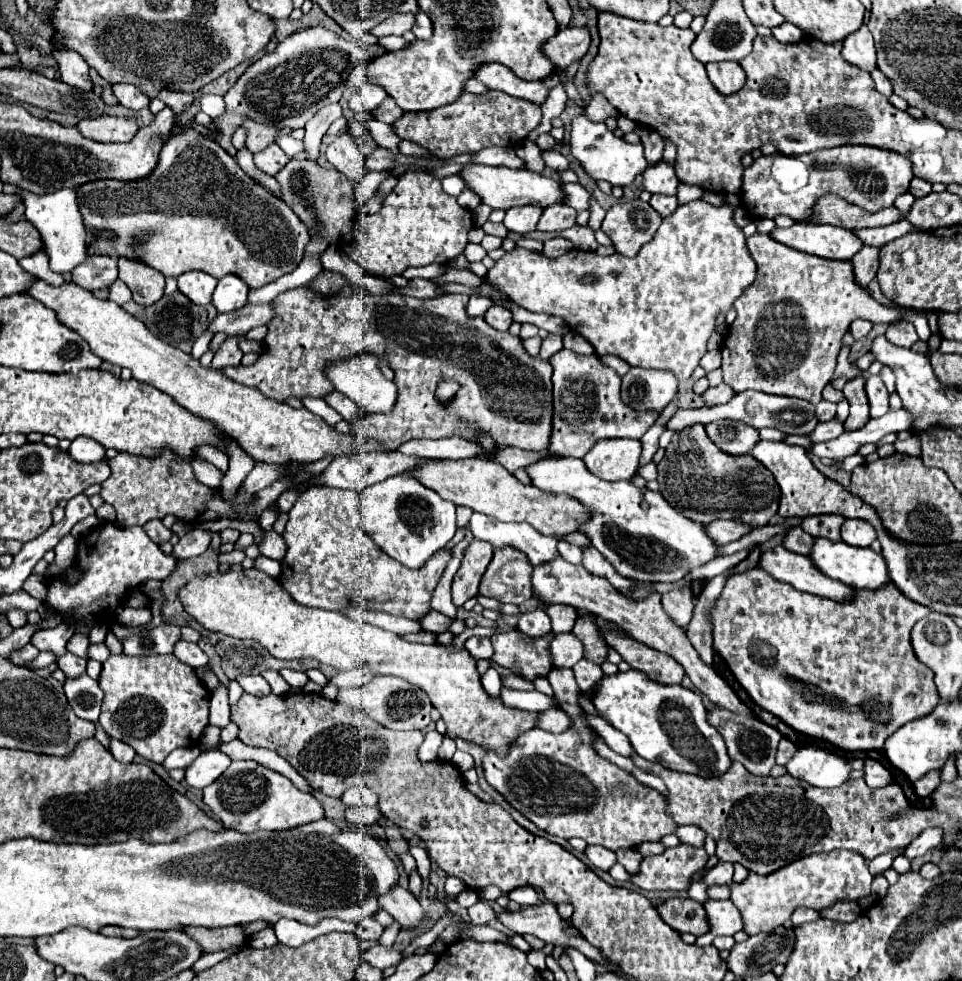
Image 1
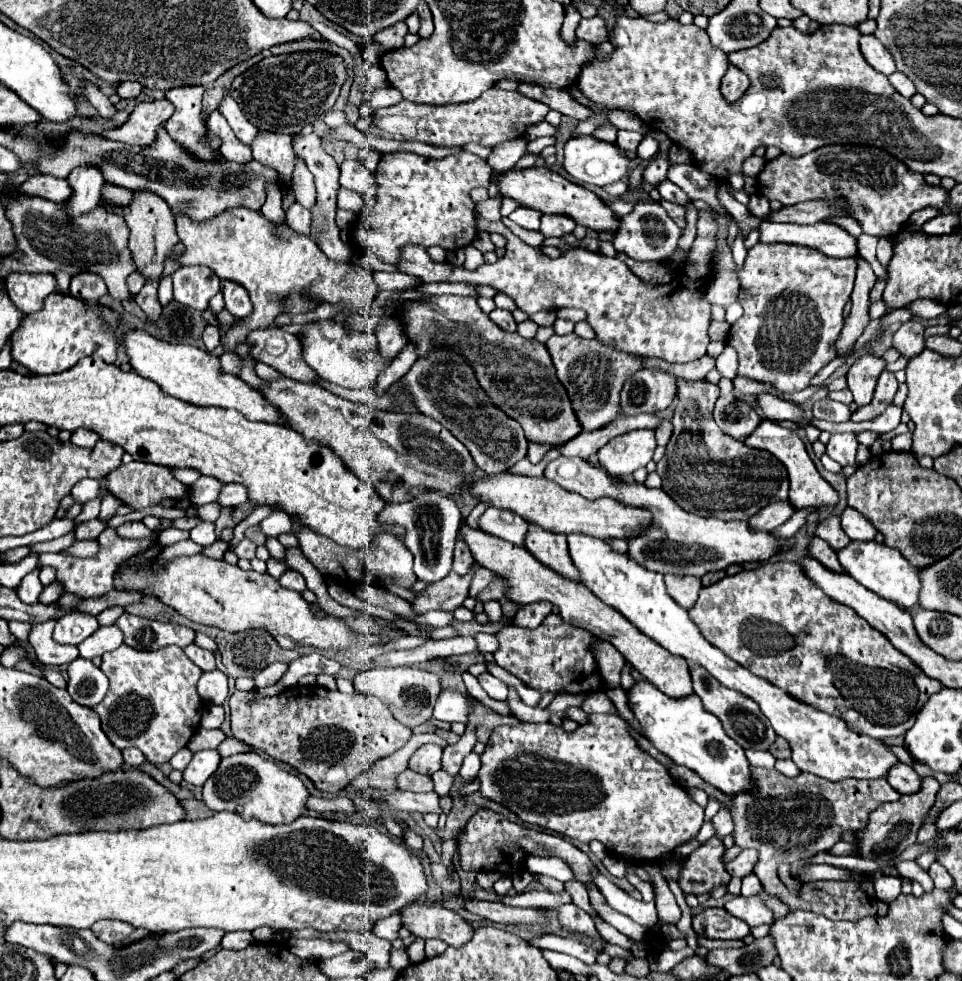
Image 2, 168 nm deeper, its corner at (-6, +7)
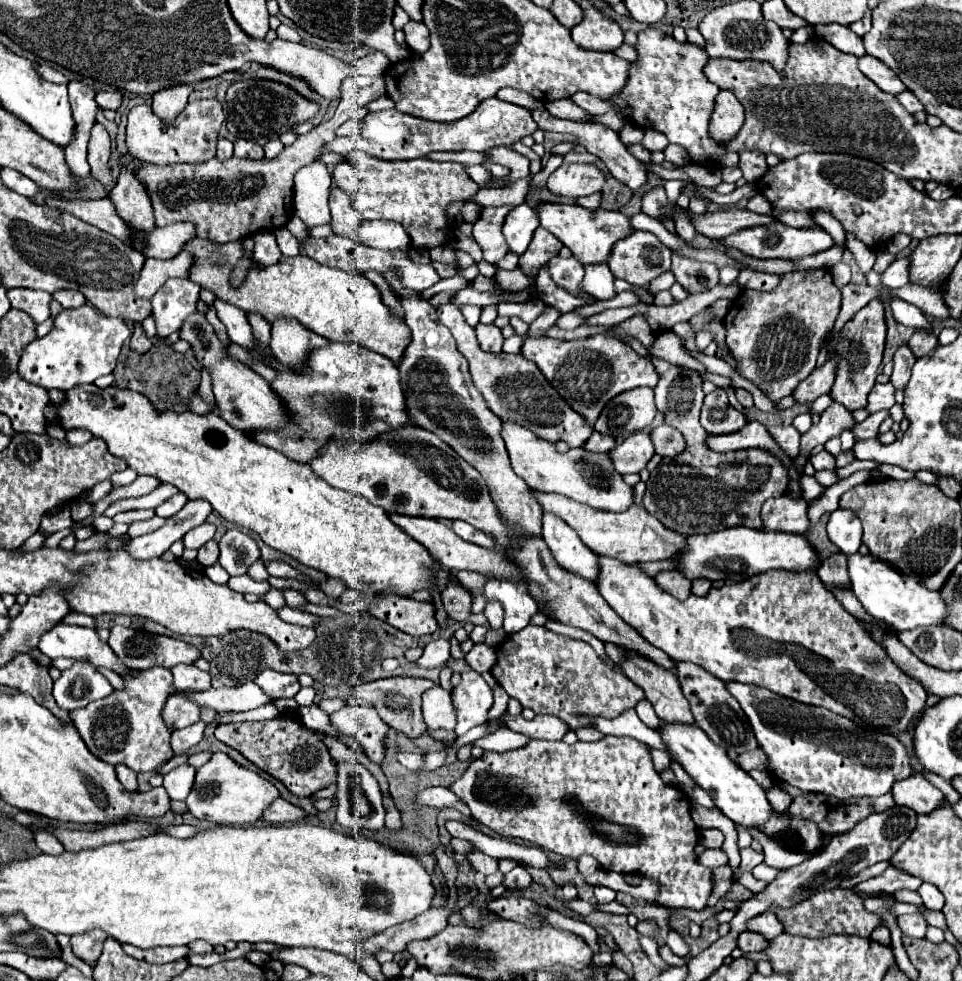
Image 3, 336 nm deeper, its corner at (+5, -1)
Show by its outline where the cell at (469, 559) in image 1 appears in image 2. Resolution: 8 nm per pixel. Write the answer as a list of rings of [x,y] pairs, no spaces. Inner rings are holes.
[[[474,564],[466,576],[458,576],[456,572],[450,572],[444,580],[430,584],[422,592],[418,592],[416,598],[410,600],[414,612],[416,614],[426,614],[430,610],[454,612],[468,598],[470,580],[472,580],[476,568],[478,568],[478,564]]]

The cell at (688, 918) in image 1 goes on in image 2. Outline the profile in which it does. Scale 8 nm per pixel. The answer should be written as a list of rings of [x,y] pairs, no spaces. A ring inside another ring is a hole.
[[[706,908],[692,918],[694,932],[706,938],[736,938],[742,940],[750,934],[750,926],[744,920],[728,916],[722,908]]]

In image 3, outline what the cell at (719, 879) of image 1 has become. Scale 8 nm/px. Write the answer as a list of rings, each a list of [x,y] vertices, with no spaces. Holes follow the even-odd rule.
[[[745,848],[741,850],[741,864],[739,864],[739,872],[749,872],[753,870],[757,864],[763,862],[763,854],[755,852],[753,848]]]

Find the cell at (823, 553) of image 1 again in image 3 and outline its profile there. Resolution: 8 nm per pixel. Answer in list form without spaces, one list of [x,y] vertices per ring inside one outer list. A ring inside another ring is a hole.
[[[857,552],[847,558],[847,572],[851,578],[851,590],[855,592],[857,600],[863,604],[865,612],[869,612],[877,620],[883,620],[891,628],[897,628],[897,632],[943,622],[945,604],[939,592],[927,590],[923,584],[915,582],[913,576],[893,568],[891,564],[871,554],[863,556]]]

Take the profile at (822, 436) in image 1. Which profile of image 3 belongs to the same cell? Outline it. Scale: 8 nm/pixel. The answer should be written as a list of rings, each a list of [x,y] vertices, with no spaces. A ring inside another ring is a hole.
[[[875,384],[871,394],[869,394],[869,400],[867,400],[867,412],[873,414],[877,410],[889,410],[893,404],[895,404],[895,398],[893,398],[893,384]]]

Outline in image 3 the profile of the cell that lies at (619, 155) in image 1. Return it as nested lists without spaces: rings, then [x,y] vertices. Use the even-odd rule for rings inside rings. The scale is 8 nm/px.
[[[563,162],[547,180],[549,190],[569,198],[581,198],[599,192],[603,184],[605,174],[595,164],[583,164],[583,162],[575,164]]]

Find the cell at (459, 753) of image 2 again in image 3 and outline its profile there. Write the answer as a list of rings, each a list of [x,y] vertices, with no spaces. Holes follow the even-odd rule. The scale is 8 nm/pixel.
[[[463,672],[463,680],[453,690],[453,704],[457,708],[455,734],[463,736],[469,728],[487,722],[487,710],[493,706],[493,692],[481,674]]]

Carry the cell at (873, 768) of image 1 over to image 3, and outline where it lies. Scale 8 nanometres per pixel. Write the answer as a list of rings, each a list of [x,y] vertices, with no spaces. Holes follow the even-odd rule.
[[[913,774],[905,780],[899,780],[893,784],[891,788],[893,800],[899,806],[907,806],[913,808],[919,814],[929,814],[933,810],[937,810],[943,802],[943,794],[929,784],[921,774]]]

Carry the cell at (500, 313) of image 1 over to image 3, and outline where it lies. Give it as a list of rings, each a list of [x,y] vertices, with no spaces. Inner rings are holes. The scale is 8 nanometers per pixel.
[[[477,324],[475,330],[477,330],[479,346],[485,352],[501,352],[501,346],[503,346],[501,328],[497,328],[495,324]]]

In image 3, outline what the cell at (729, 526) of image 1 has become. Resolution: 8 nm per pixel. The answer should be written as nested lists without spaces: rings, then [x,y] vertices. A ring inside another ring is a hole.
[[[787,496],[769,498],[761,508],[763,530],[775,532],[789,532],[789,534],[803,534],[809,530],[807,520],[807,502],[793,500]]]

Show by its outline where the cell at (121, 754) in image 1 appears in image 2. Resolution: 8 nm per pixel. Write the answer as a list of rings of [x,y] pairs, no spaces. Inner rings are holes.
[[[126,748],[126,750],[122,752],[122,756],[124,756],[124,762],[126,762],[130,768],[138,768],[140,764],[146,762],[144,754],[142,754],[138,748]]]

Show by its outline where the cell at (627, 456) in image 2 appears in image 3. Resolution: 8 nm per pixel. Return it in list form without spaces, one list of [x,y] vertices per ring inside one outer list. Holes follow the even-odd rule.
[[[641,430],[641,432],[631,434],[629,438],[625,438],[621,444],[617,444],[609,452],[609,458],[617,472],[633,474],[633,472],[641,472],[653,454],[655,454],[655,450],[653,450],[649,432]]]

